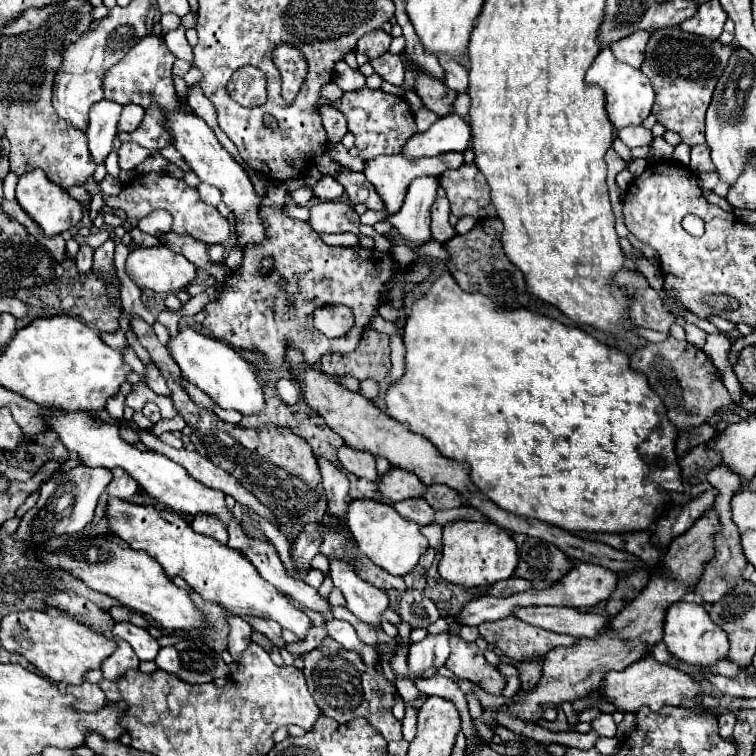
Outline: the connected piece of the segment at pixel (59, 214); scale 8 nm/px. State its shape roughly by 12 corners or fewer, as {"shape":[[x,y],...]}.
{"shape":[[43,170],[19,176],[17,200],[47,236],[71,230],[81,204]]}

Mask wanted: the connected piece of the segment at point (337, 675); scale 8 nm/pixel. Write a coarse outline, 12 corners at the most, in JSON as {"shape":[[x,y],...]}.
{"shape":[[329,636],[303,654],[325,716],[401,740],[397,690]]}

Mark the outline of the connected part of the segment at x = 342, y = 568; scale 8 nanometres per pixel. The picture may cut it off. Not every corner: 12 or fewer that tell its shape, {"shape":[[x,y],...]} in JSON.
{"shape":[[329,556],[329,574],[359,620],[381,624],[389,606],[383,590]]}

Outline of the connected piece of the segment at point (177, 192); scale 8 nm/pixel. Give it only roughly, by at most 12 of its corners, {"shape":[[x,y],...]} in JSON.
{"shape":[[145,174],[105,206],[145,218],[163,208],[173,232],[213,246],[227,218],[169,174]]}

